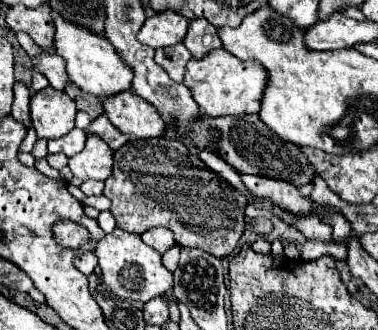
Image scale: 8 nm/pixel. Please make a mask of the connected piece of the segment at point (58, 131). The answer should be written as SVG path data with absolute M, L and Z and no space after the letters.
M51 86L31 96L31 122L39 138L61 138L75 128L75 102Z

